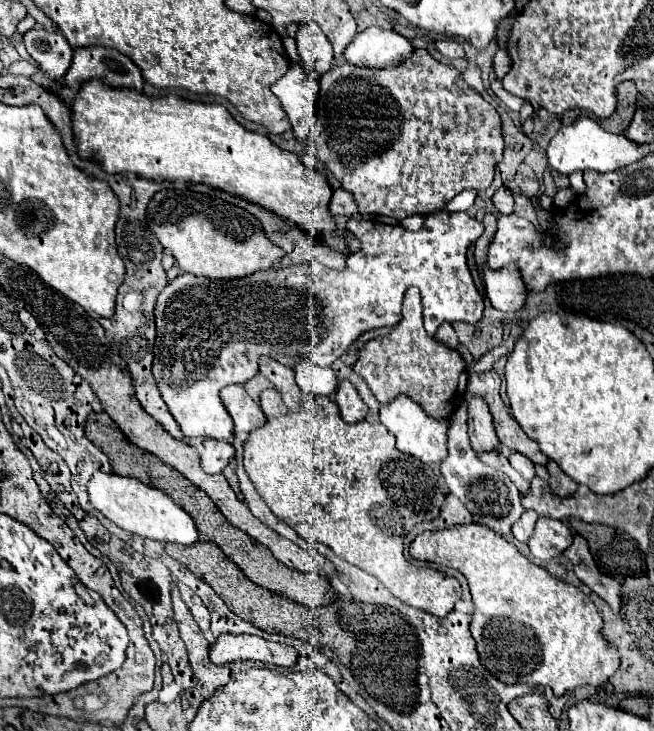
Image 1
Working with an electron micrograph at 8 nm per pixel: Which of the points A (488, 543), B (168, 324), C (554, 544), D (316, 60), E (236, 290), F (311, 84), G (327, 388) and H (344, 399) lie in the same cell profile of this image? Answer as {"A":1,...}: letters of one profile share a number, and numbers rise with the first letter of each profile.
{"A":1,"B":2,"C":3,"D":4,"E":2,"F":5,"G":6,"H":7}

